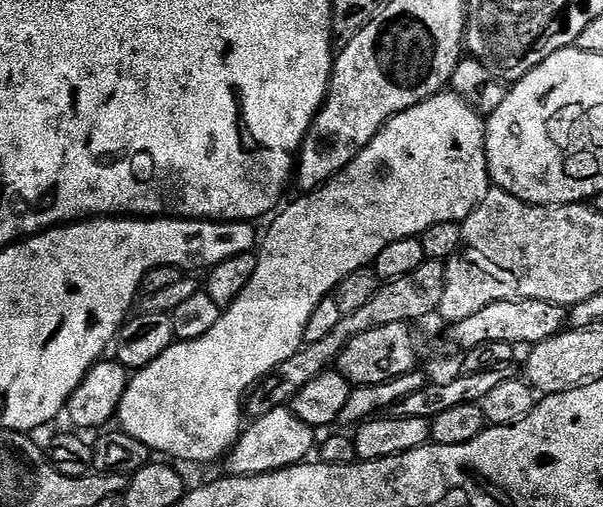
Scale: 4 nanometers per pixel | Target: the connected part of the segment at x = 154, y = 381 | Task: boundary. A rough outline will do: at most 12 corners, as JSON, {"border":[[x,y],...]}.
{"border":[[452,92],[264,231],[241,295],[130,377],[120,429],[224,459],[322,300],[491,189]]}

